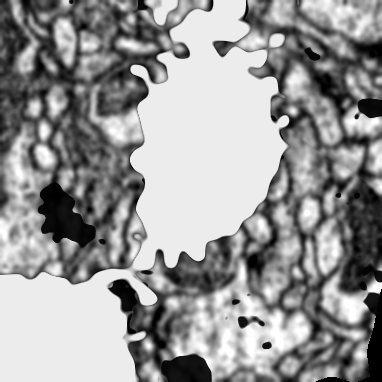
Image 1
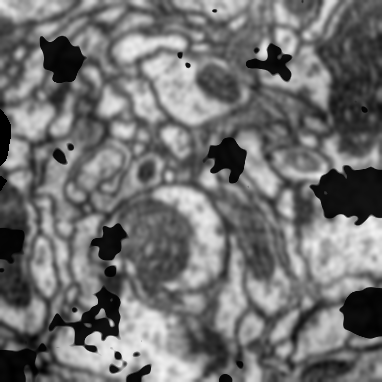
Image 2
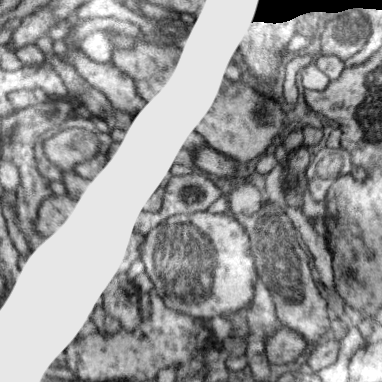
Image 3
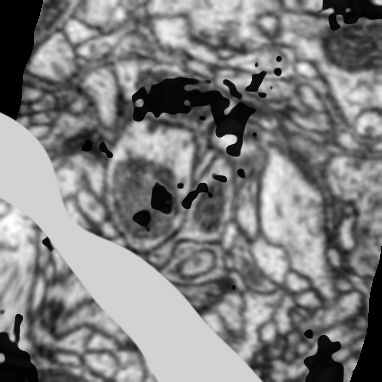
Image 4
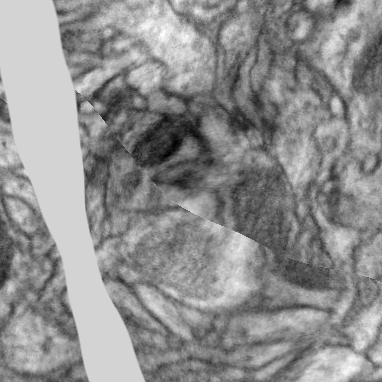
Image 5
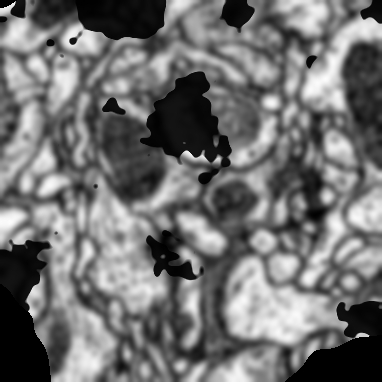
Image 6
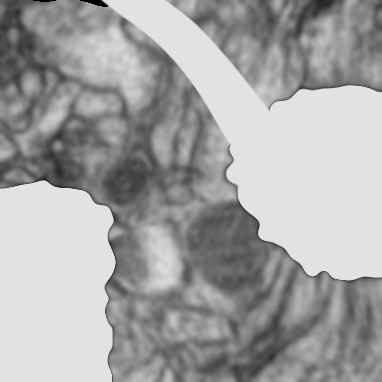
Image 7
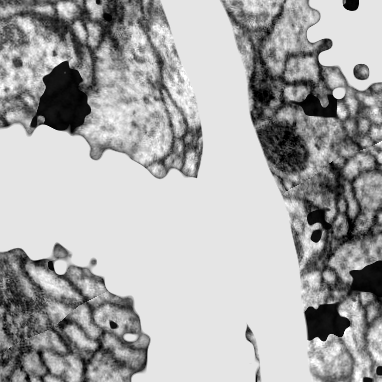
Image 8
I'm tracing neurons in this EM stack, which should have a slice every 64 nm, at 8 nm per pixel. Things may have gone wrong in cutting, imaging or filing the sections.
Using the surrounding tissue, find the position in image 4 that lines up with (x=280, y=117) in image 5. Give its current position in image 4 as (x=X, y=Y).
(x=277, y=107)

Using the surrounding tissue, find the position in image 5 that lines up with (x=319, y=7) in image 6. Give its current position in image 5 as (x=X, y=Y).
(x=4, y=341)

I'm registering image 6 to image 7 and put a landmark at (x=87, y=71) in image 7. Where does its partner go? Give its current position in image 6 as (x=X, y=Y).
(x=306, y=299)

